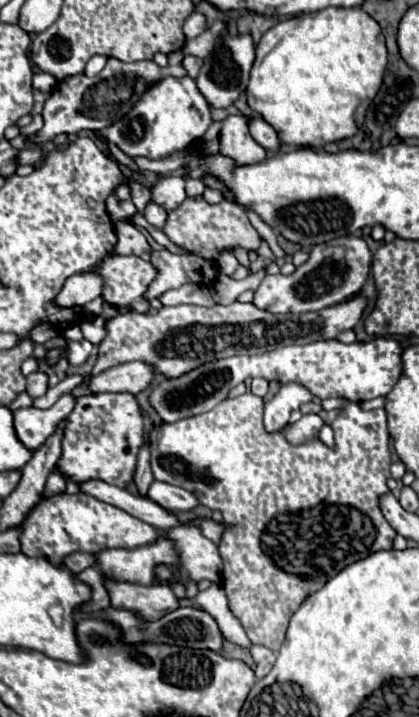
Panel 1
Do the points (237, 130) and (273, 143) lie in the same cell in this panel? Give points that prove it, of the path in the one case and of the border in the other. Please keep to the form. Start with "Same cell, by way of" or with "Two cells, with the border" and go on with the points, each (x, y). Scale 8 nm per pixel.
Two cells, with the border (251, 116), (251, 119), (247, 122), (250, 135), (254, 138), (254, 141), (256, 141), (258, 145), (261, 145), (269, 154)

